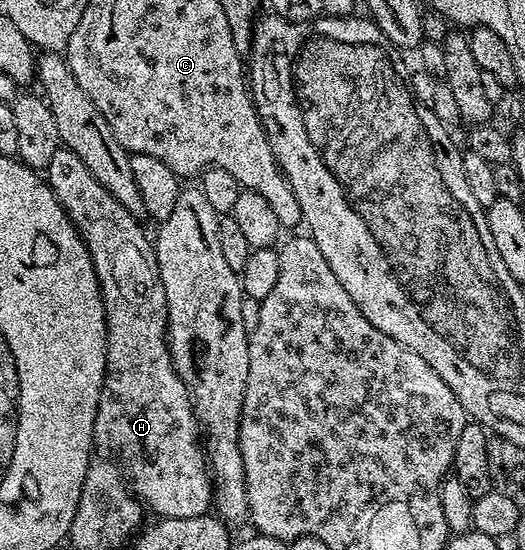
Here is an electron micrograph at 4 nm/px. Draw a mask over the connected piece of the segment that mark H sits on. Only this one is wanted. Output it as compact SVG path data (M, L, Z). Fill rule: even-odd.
M61 146L57 154L53 154L53 162L49 162L45 170L45 179L85 242L103 295L107 327L107 369L97 406L94 447L119 452L117 460L130 487L136 488L134 491L146 501L149 508L151 503L156 517L176 520L206 516L213 508L213 477L204 449L200 441L199 444L195 441L195 428L197 432L201 421L191 399L191 389L181 379L175 363L171 361L165 286L159 277L152 237L143 233L139 225L142 224L140 217L129 214L129 210L125 210L125 206L121 206L121 202L117 202L117 198L113 198L113 194L109 194L109 190L105 190L97 178L93 178L93 174L89 174L85 162L81 162L81 158L77 158L77 154L68 148Z

